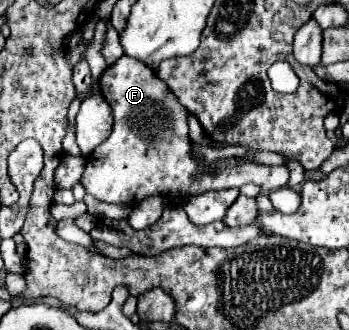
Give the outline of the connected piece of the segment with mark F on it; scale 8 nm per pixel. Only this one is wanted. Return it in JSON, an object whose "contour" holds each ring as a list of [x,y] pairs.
{"contour":[[[122,55],[114,65],[106,67],[98,83],[100,93],[112,107],[114,127],[110,137],[86,157],[86,171],[80,181],[86,193],[98,201],[136,207],[140,201],[160,195],[168,203],[180,205],[188,197],[212,189],[232,189],[244,183],[256,183],[264,191],[274,191],[288,183],[286,167],[240,161],[238,157],[218,159],[214,163],[198,161],[188,137],[188,117],[182,117],[186,109],[146,63]]]}

